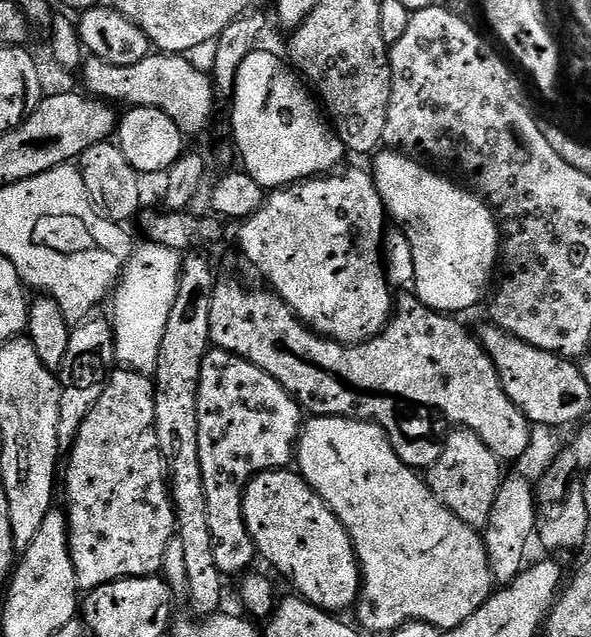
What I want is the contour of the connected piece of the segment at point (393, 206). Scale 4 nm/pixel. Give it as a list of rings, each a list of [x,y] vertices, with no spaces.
[[[384,149],[374,157],[373,161],[375,161],[375,170],[372,169],[371,174],[375,180],[375,187],[390,219],[396,221],[405,232],[411,250],[415,297],[422,300],[429,309],[440,312],[473,309],[482,300],[483,293],[491,282],[491,273],[494,270],[496,273],[497,263],[501,258],[501,223],[495,211],[478,193],[470,189],[462,190],[457,183],[434,174],[430,170],[432,169],[430,165],[421,163],[402,151]]]

